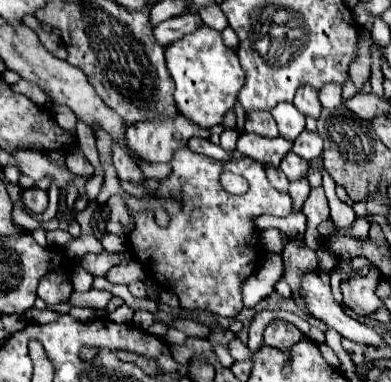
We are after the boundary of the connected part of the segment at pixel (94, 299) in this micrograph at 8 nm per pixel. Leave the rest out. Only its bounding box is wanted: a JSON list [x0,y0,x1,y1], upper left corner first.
[55,289,113,313]

